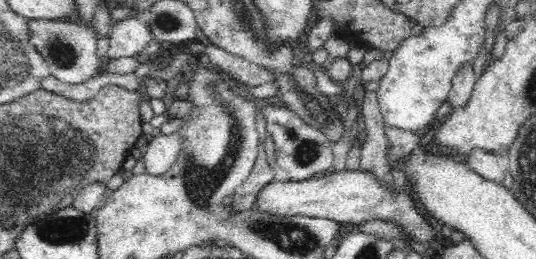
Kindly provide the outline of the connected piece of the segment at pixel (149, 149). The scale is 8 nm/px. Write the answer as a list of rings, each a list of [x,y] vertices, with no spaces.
[[[158,133],[142,151],[146,172],[152,176],[164,175],[176,163],[180,151],[181,135]]]

